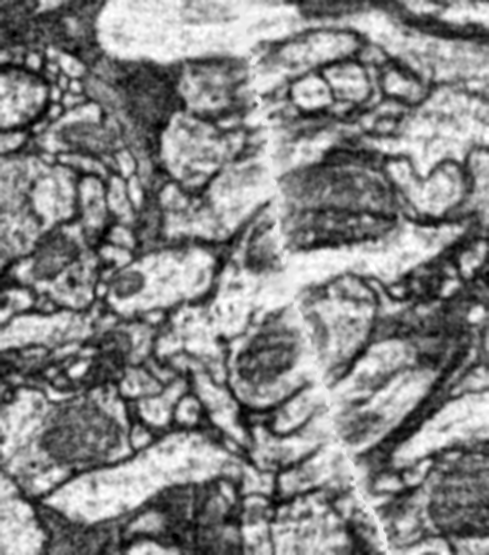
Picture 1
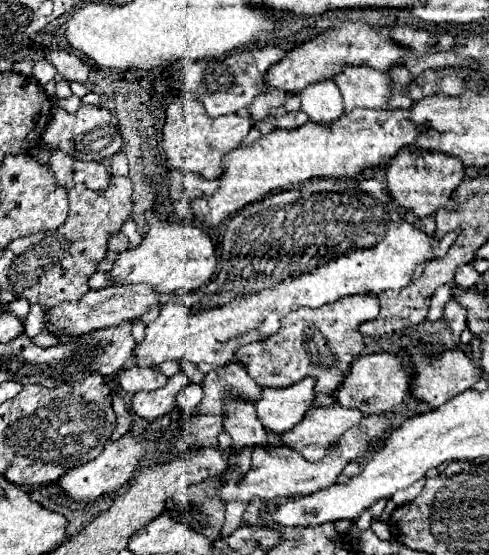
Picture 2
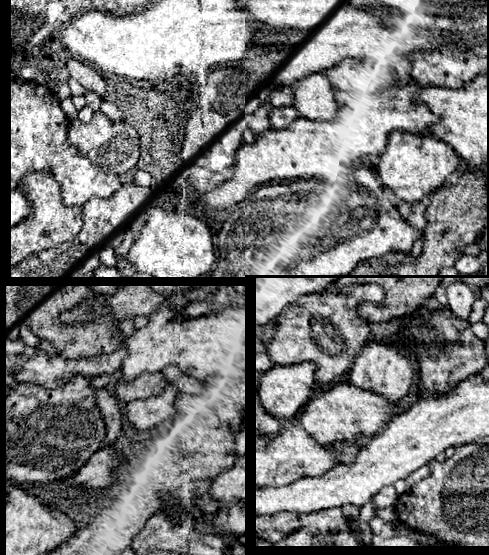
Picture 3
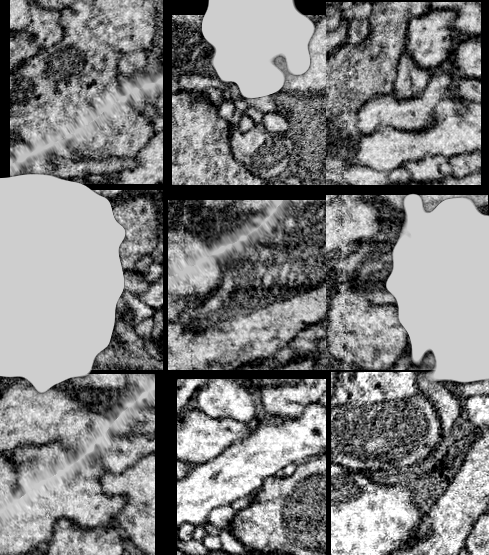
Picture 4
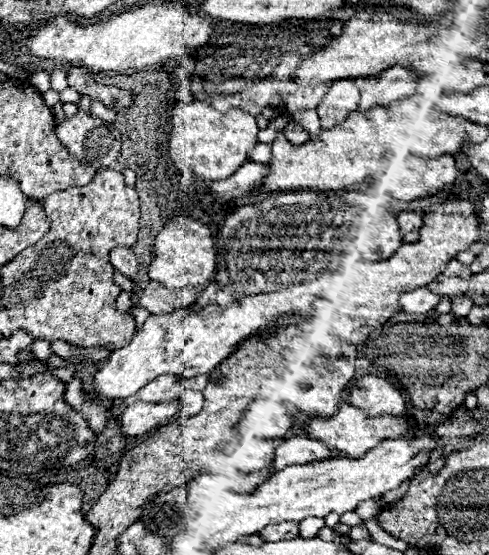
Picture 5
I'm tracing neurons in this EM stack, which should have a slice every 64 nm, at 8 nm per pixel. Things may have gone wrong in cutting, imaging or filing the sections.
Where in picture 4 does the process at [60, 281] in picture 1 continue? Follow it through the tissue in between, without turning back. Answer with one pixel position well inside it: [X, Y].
[66, 97]

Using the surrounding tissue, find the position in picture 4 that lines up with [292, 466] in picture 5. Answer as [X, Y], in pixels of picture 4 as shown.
[447, 96]

